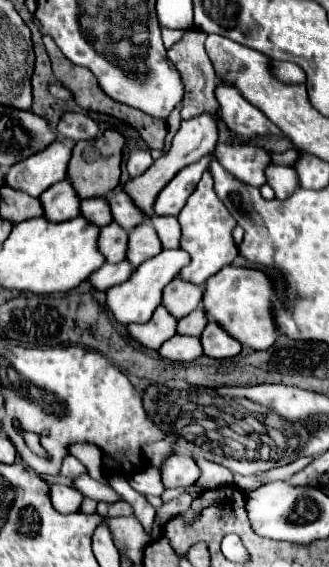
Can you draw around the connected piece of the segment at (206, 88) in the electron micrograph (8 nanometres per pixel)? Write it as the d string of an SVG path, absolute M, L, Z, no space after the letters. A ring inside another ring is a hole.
M190 29L170 51L168 51L168 59L174 63L174 67L178 69L186 95L184 95L184 107L182 107L182 117L184 119L192 119L204 111L216 111L218 109L218 101L214 97L214 89L216 89L216 73L212 69L212 63L204 51L204 41L206 41L206 33L200 29Z

